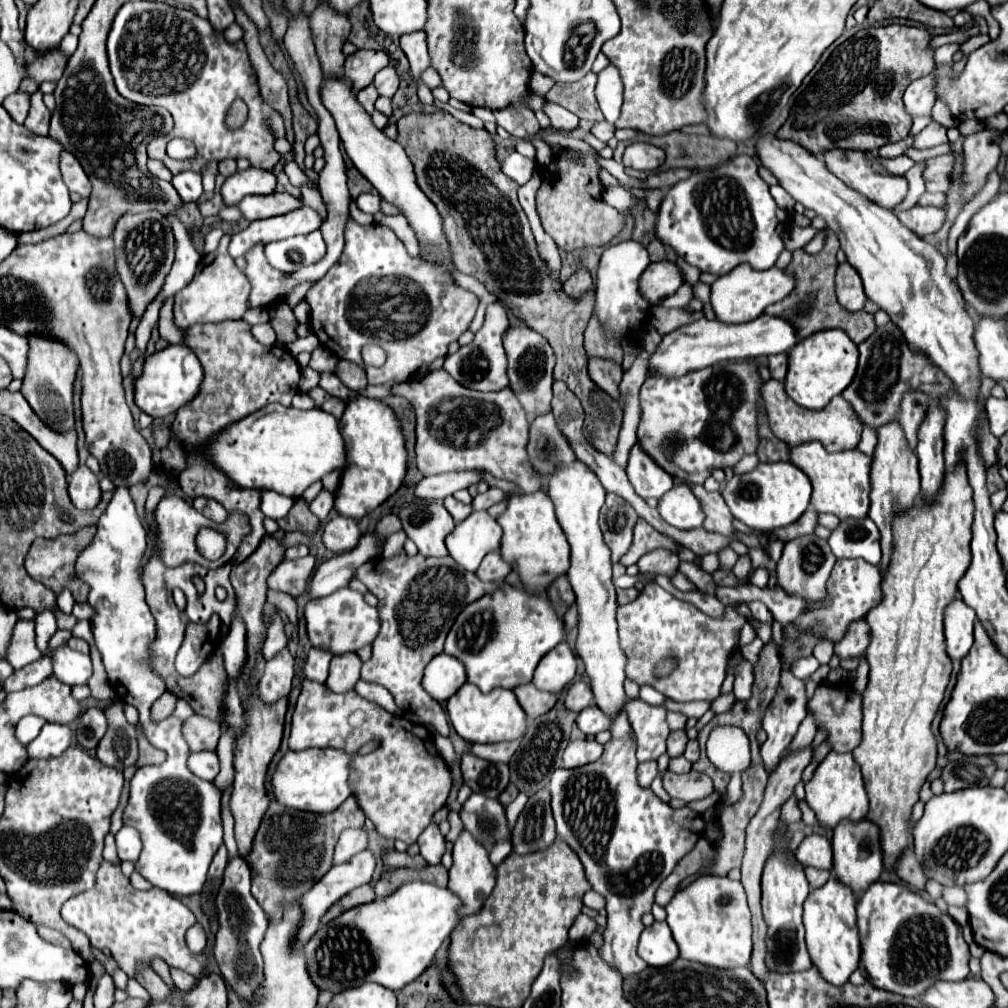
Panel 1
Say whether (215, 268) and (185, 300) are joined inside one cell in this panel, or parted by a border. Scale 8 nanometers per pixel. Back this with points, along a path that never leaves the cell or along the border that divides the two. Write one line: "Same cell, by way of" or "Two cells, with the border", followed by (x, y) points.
Same cell, by way of (205, 292)

